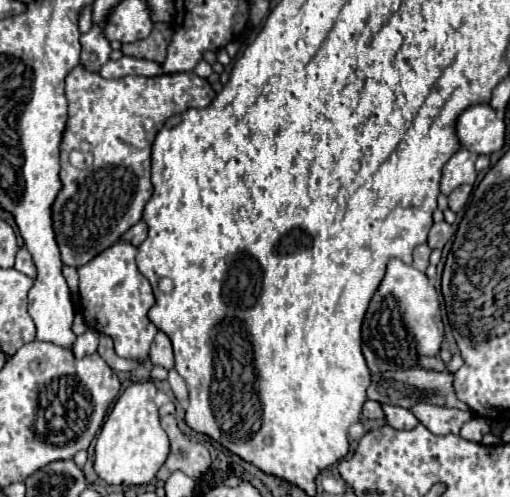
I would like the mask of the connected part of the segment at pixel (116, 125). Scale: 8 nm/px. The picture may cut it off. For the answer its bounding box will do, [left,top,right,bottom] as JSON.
[52,67,214,267]

